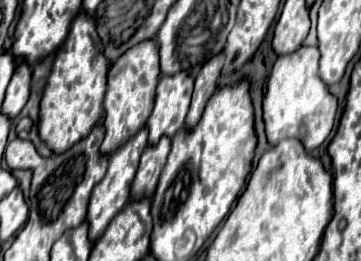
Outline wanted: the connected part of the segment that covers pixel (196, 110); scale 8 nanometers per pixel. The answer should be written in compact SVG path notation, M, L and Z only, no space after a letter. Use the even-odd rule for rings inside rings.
M219 53L217 57L211 57L203 67L201 67L201 73L197 75L195 79L195 91L193 91L193 99L191 99L191 109L189 109L189 115L187 115L187 121L185 121L185 129L193 129L201 115L203 115L203 109L209 101L209 97L215 93L217 89L217 79L219 79L219 73L221 73L221 67L223 67L223 61L225 61L225 55Z

